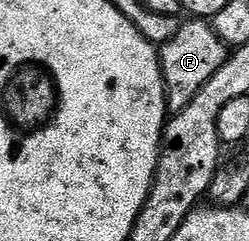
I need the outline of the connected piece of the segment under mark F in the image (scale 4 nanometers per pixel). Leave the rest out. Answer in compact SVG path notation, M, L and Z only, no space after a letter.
M190 18L182 23L176 38L161 45L160 59L162 77L166 83L166 107L171 113L184 110L196 94L200 94L200 86L224 66L228 49L224 41L216 34L213 23L206 18Z

